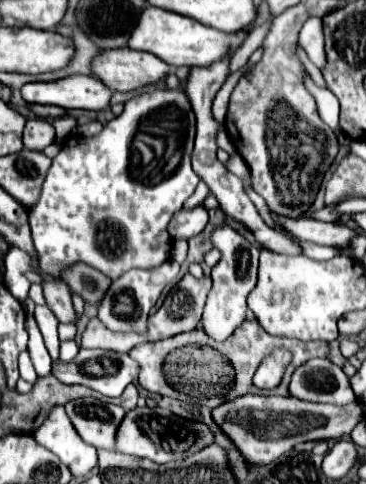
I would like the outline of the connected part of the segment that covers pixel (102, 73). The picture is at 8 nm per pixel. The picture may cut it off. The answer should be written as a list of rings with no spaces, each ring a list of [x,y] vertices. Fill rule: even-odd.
[[[129,47],[101,51],[91,61],[91,75],[111,91],[133,91],[163,79],[167,73],[169,65],[159,57]]]

